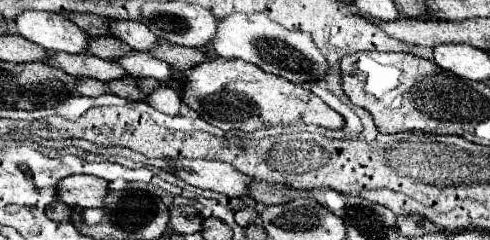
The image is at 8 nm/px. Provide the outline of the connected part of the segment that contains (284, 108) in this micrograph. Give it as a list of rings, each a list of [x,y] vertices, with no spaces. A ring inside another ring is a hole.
[[[207,58],[205,62],[185,72],[185,84],[181,100],[199,116],[221,130],[245,130],[253,132],[263,126],[275,124],[317,124],[331,130],[343,126],[343,116],[331,110],[313,92],[269,72],[263,72],[255,64],[235,58]]]

